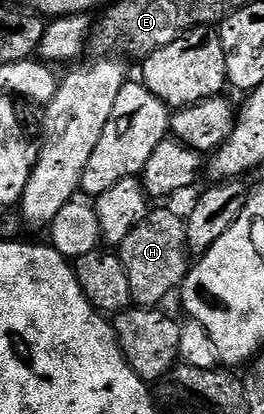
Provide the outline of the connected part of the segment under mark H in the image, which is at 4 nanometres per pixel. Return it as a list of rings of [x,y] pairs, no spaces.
[[[165,206],[154,207],[123,238],[119,255],[123,270],[127,270],[127,282],[131,284],[132,303],[139,308],[157,308],[169,295],[176,293],[185,282],[191,267],[191,253],[185,242],[186,221]]]

